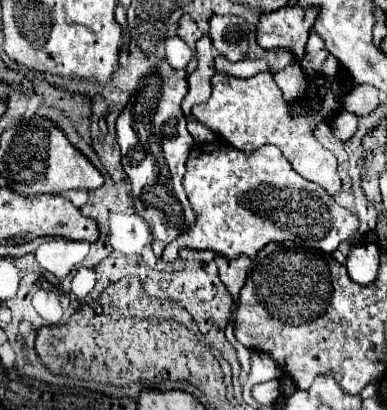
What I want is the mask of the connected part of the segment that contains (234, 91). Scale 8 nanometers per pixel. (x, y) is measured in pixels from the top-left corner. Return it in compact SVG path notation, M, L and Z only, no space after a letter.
M330 58L324 62L322 72L316 78L308 80L310 82L308 104L312 106L312 112L306 112L300 116L290 114L292 104L286 104L282 100L282 92L274 84L270 72L260 72L252 78L234 78L228 74L214 74L210 98L194 106L192 116L198 122L206 124L214 134L220 134L228 144L232 144L234 148L246 154L254 154L254 150L262 148L264 144L274 144L276 148L282 150L286 160L290 160L294 172L298 172L304 180L310 180L326 188L326 192L334 196L340 190L340 178L336 174L336 158L312 136L312 128L316 122L330 122L334 114L340 110L340 98L336 98L324 86L326 76L336 74L336 70L338 68L334 60Z

